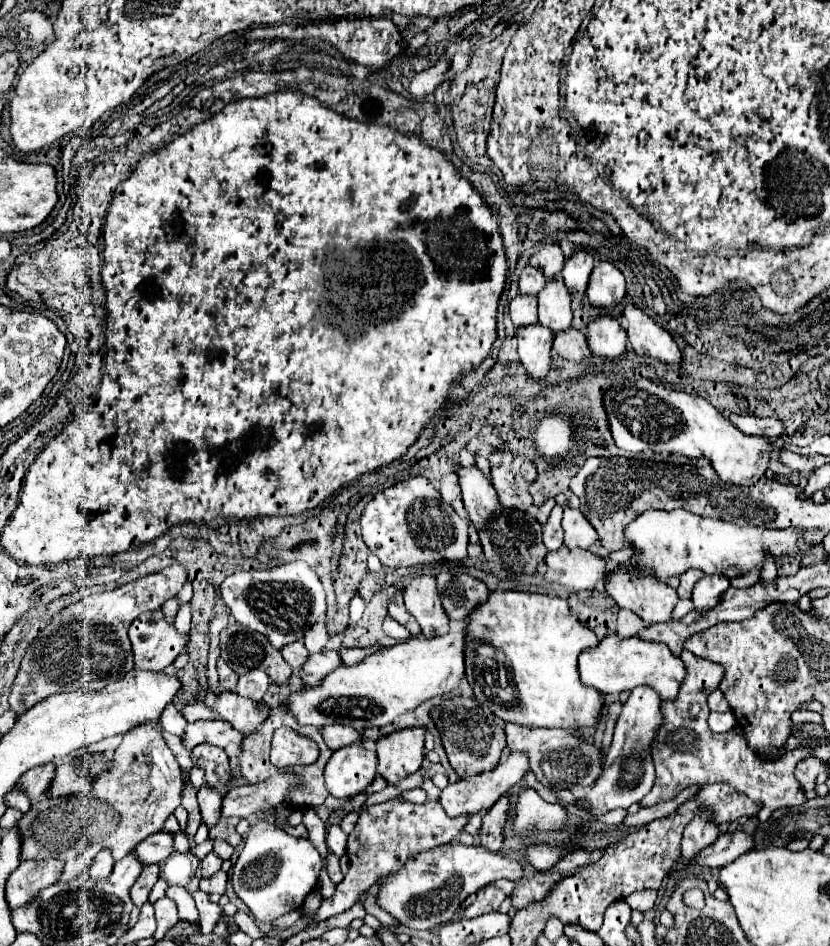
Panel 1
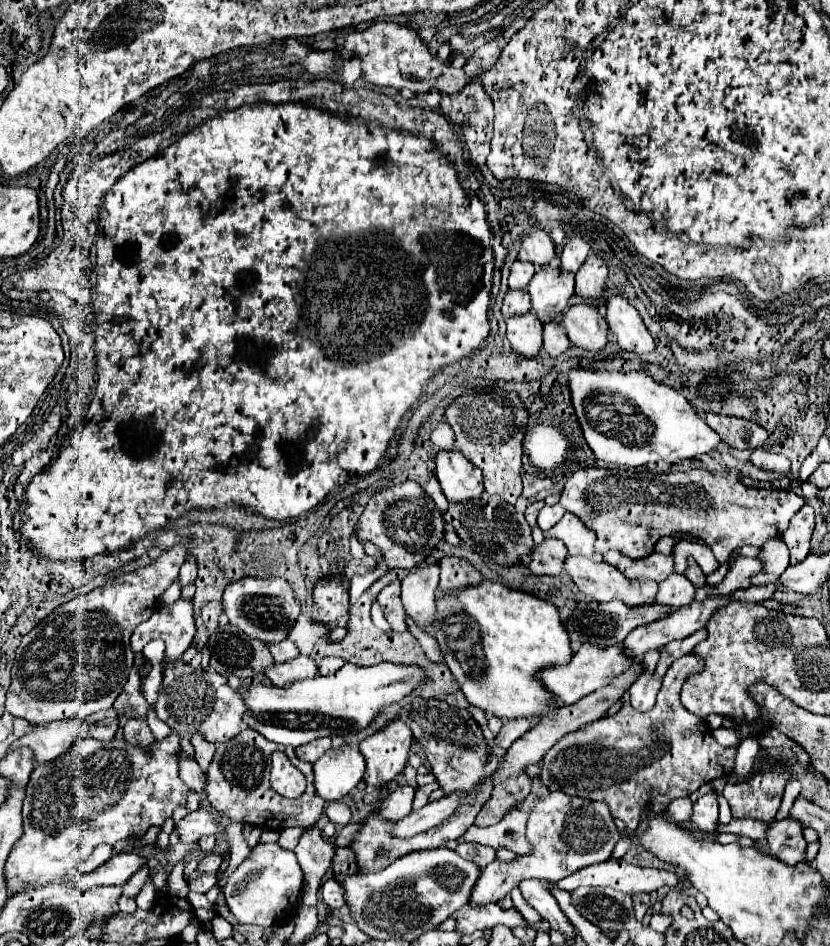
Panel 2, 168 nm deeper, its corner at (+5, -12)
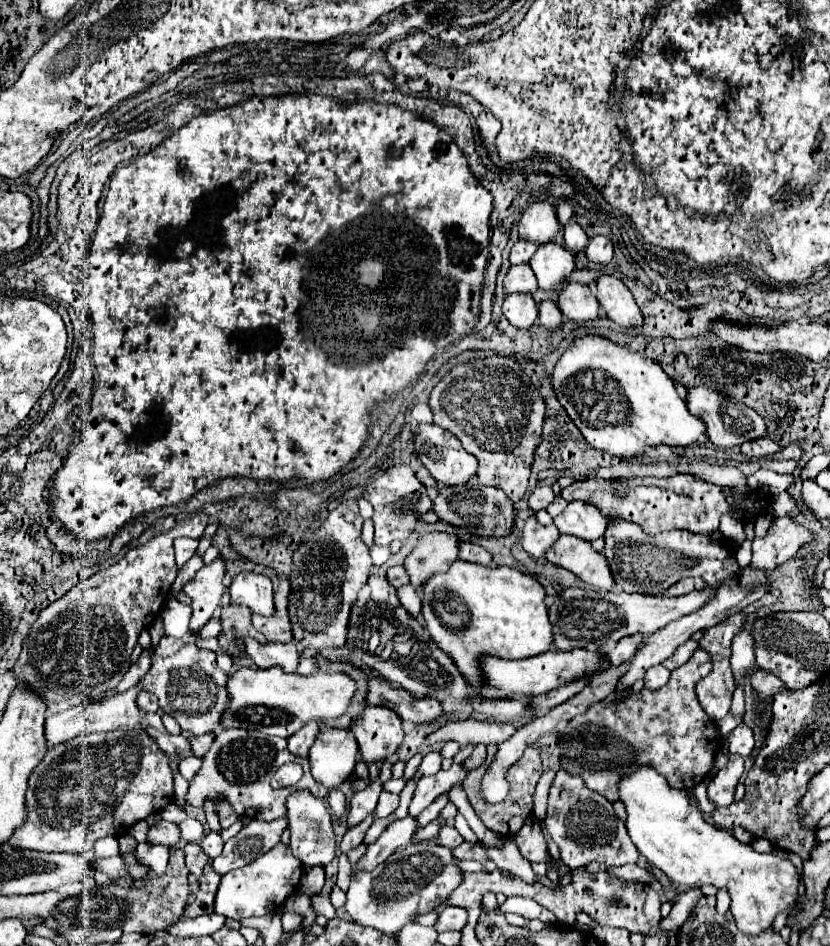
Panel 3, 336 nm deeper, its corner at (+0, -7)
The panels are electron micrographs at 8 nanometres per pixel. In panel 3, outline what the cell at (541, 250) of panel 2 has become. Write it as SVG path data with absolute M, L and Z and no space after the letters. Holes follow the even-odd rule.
M542 201L532 203L518 221L518 231L522 239L530 239L534 243L548 243L558 233L560 223L556 217L556 207Z

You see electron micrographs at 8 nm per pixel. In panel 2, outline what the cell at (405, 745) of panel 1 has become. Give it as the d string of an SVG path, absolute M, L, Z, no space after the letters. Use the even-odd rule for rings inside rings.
M391 722L381 732L365 738L359 744L361 754L367 760L365 784L381 788L403 774L409 760L413 732L405 722Z

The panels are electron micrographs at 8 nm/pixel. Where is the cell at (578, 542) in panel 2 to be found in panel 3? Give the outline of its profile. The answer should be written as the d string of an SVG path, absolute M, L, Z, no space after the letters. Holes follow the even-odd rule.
M572 501L564 509L564 513L554 517L554 525L560 533L592 541L604 535L608 521L606 515L598 507L594 507L594 503Z

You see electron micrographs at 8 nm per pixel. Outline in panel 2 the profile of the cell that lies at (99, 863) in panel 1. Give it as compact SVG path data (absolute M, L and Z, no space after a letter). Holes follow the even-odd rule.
M99 844L99 846L93 850L93 854L91 854L81 866L77 866L77 870L79 870L81 874L89 874L89 872L97 870L101 864L105 864L105 860L109 860L111 856L113 856L113 848L107 846L107 844Z

